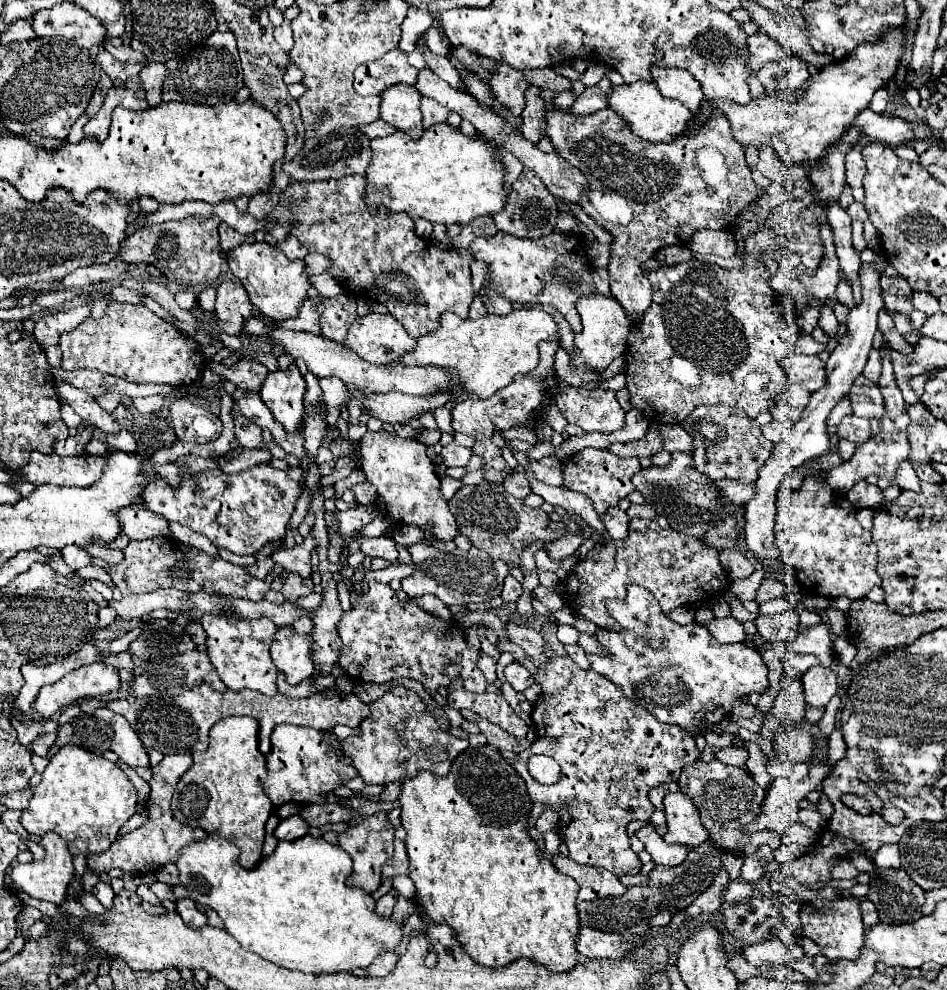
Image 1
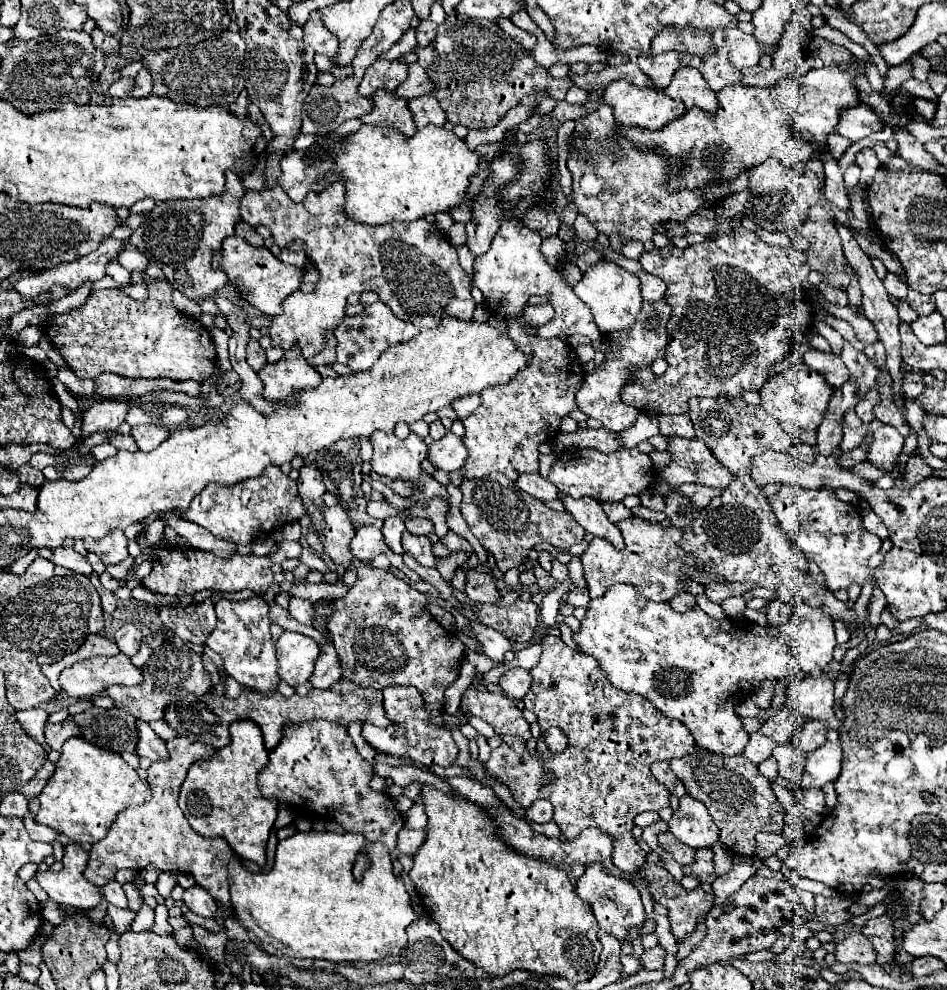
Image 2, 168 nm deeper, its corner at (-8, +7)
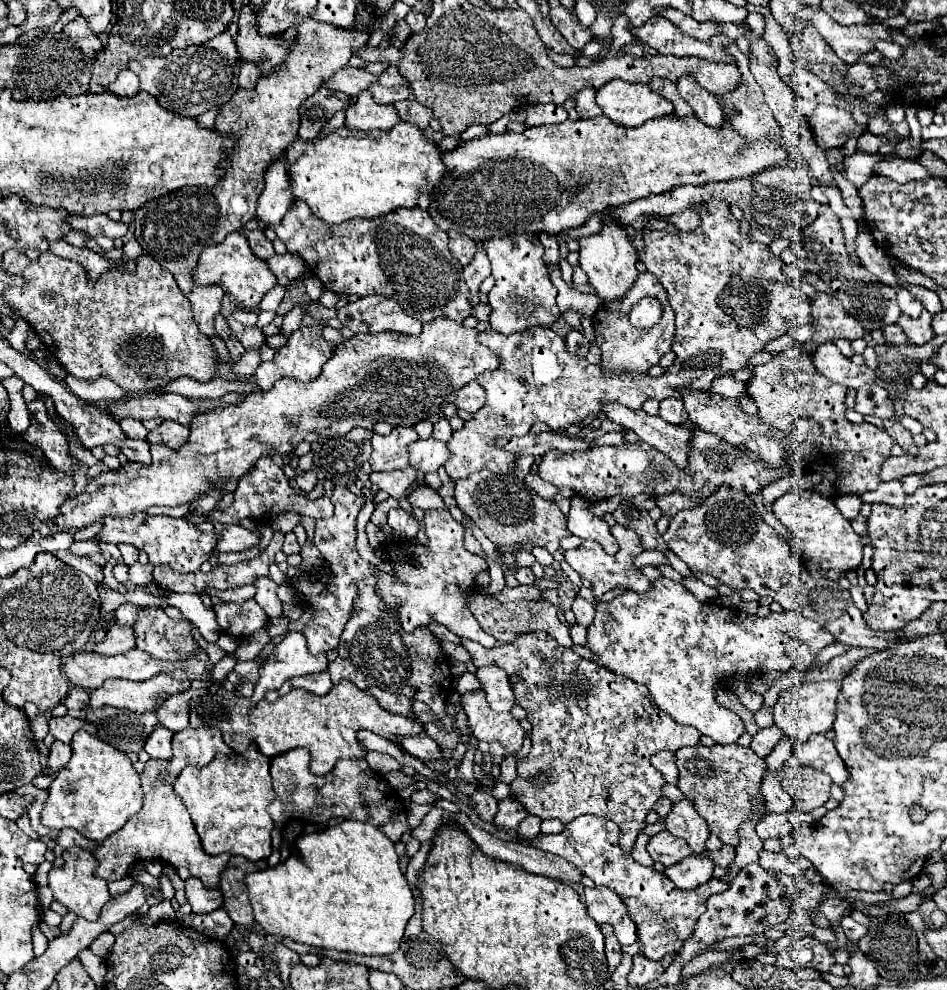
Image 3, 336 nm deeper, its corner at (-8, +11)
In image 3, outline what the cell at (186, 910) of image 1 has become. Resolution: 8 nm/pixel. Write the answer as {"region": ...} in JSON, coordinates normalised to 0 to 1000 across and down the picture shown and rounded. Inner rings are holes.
{"region":[[[200,887],[195,889],[195,903],[197,903],[197,911],[202,913],[206,923],[221,923],[229,917],[235,915],[235,907],[233,907],[233,899],[219,899],[212,889],[208,887]]]}

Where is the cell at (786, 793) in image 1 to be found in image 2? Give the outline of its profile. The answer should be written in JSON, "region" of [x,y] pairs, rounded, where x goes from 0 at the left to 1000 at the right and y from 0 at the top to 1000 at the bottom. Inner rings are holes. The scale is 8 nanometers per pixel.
{"region":[[[871,749],[863,758],[852,762],[850,770],[850,784],[861,792],[869,794],[873,790],[882,790],[888,780],[888,752],[886,749]]]}

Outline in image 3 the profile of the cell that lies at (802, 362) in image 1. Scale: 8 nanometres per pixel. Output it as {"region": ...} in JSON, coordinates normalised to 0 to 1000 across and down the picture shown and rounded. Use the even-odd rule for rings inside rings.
{"region":[[[880,345],[867,347],[859,356],[859,368],[861,368],[863,376],[867,376],[875,384],[890,388],[894,392],[897,392],[897,382],[903,382],[909,378],[909,370],[905,370],[897,362],[892,362]]]}

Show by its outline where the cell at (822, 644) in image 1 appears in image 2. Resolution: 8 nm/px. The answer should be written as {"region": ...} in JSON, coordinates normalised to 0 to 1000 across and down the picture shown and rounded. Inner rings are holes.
{"region":[[[649,590],[639,602],[622,608],[620,624],[614,628],[611,638],[605,640],[607,651],[620,663],[633,669],[637,683],[654,697],[673,699],[683,705],[698,721],[721,729],[734,749],[749,760],[774,764],[785,762],[791,741],[782,733],[776,711],[793,701],[806,687],[823,687],[838,682],[844,686],[864,685],[871,673],[880,667],[882,634],[880,626],[869,624],[867,616],[839,610],[837,622],[825,632],[801,632],[787,624],[755,626],[738,612],[725,618],[715,618],[706,608],[681,606],[666,590]]]}

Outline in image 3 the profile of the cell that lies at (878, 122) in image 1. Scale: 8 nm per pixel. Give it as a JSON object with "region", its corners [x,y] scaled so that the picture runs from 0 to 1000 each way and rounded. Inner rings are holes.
{"region":[[[865,105],[859,117],[854,119],[854,125],[861,133],[861,141],[869,152],[880,152],[892,145],[892,139],[901,137],[907,139],[916,129],[907,127],[899,113],[886,107]]]}

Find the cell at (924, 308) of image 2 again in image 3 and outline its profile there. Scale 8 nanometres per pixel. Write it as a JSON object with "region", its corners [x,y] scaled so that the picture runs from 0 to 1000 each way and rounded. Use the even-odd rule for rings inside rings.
{"region":[[[949,291],[947,293],[947,305],[949,305],[949,311],[960,317],[962,321],[968,321],[973,319],[975,311],[973,311],[973,305],[968,301],[964,301],[964,297],[958,293],[958,291]]]}

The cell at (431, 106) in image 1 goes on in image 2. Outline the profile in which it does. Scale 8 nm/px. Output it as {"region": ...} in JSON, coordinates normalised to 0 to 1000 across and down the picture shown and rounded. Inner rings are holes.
{"region":[[[455,97],[432,101],[432,111],[440,129],[447,129],[451,125],[459,125],[459,127],[470,125],[470,113],[466,113],[466,107]]]}

